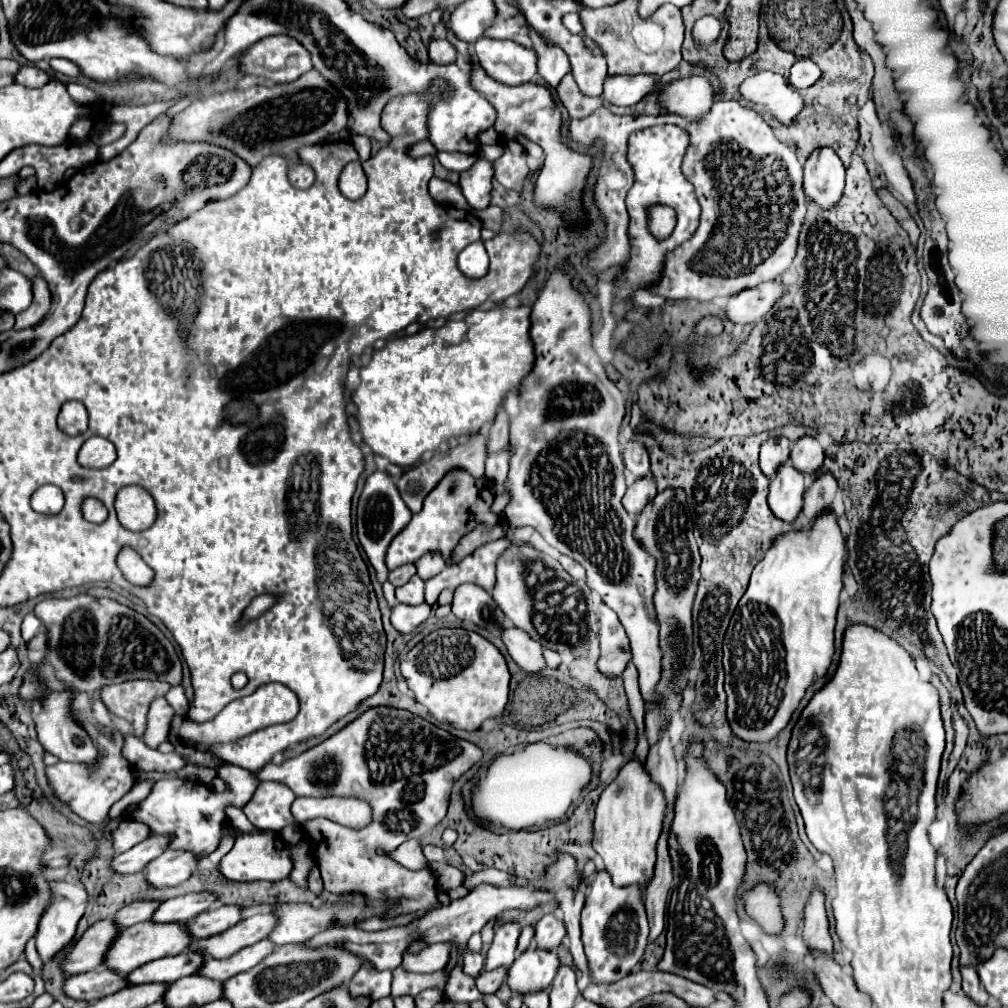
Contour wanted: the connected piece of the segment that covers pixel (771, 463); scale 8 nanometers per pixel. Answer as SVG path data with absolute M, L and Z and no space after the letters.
M776 437L776 439L766 439L760 447L760 469L772 477L776 473L776 467L788 459L788 451L792 447L792 441L786 437Z

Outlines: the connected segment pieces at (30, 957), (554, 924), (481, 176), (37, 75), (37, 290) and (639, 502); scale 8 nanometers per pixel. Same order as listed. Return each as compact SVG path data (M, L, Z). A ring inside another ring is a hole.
M30 939L30 941L26 943L24 957L26 957L26 961L32 965L32 969L34 969L34 971L40 971L40 969L42 969L42 959L40 959L40 955L38 955L38 951L36 951L34 939Z
M544 915L536 923L536 935L534 935L534 945L544 947L544 949L556 949L566 935L564 921L558 919L556 915Z
M478 159L472 169L460 174L458 183L460 183L462 193L468 199L472 209L480 211L480 209L486 209L490 205L490 199L492 199L492 195L490 195L492 193L492 175L494 175L492 163L482 161L482 159Z
M24 65L24 67L20 67L20 71L16 73L14 79L16 79L16 83L20 83L24 87L38 89L50 79L50 75L46 71L42 71L42 69L34 67L34 65Z
M40 275L32 277L32 295L34 295L32 305L26 311L22 311L22 313L16 315L14 329L32 327L32 325L36 325L48 313L48 307L50 307L50 291L48 291L46 281Z
M640 477L628 487L622 503L628 513L638 515L640 507L644 507L654 495L656 495L656 479L654 477Z

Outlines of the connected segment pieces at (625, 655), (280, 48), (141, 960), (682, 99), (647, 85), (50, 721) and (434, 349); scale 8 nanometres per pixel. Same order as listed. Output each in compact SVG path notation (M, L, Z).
M600 605L600 659L598 669L602 675L616 679L624 673L628 661L632 659L630 653L630 641L628 635L618 619L618 615L606 607Z
M288 35L264 37L246 49L242 69L248 75L268 77L272 83L290 83L312 69L312 59L304 45Z
M136 923L132 927L126 929L118 929L118 935L114 937L106 957L104 957L104 965L106 969L112 969L114 973L126 975L128 971L134 971L136 967L160 959L160 957L168 957L168 955L176 955L182 953L184 947L188 947L190 943L190 935L188 931L184 931L184 925L176 925L176 923Z
M702 75L680 79L658 93L658 103L670 113L684 115L686 119L700 119L714 103L714 87Z
M608 75L604 81L604 101L630 107L640 103L646 95L656 93L660 79L656 75Z
M68 691L56 693L56 695L48 695L48 699L44 699L42 703L42 711L36 715L36 731L38 731L38 739L42 743L42 747L56 755L62 761L74 761L74 763L86 763L92 765L96 763L98 751L94 747L94 743L88 739L86 731L74 723L74 719L68 715L68 701L72 701L72 695L68 695Z
M498 307L498 309L492 309L492 311L470 311L464 319L460 321L446 321L442 327L424 327L420 329L416 335L410 335L410 337L396 337L392 341L386 343L384 349L378 349L372 353L370 357L370 363L366 367L360 367L360 385L358 389L352 393L352 403L356 405L356 421L358 421L358 427L360 427L360 435L364 439L364 443L376 453L376 455L382 455L386 457L390 463L394 465L400 465L400 467L410 467L414 465L426 451L436 451L440 447L442 441L448 441L448 439L454 439L454 437L460 437L460 435L472 435L476 433L484 423L492 421L500 403L504 401L506 393L510 389L518 389L522 379L528 375L528 371L532 369L532 363L534 363L534 345L530 341L530 335L528 335L528 329L530 329L530 309L528 307L514 307L514 309L508 309L508 307Z

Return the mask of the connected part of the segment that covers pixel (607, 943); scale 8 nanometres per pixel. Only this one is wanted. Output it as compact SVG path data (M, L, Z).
M608 871L596 873L582 909L582 943L588 959L588 977L592 983L614 983L628 975L642 959L648 937L644 895L642 885L616 887Z

